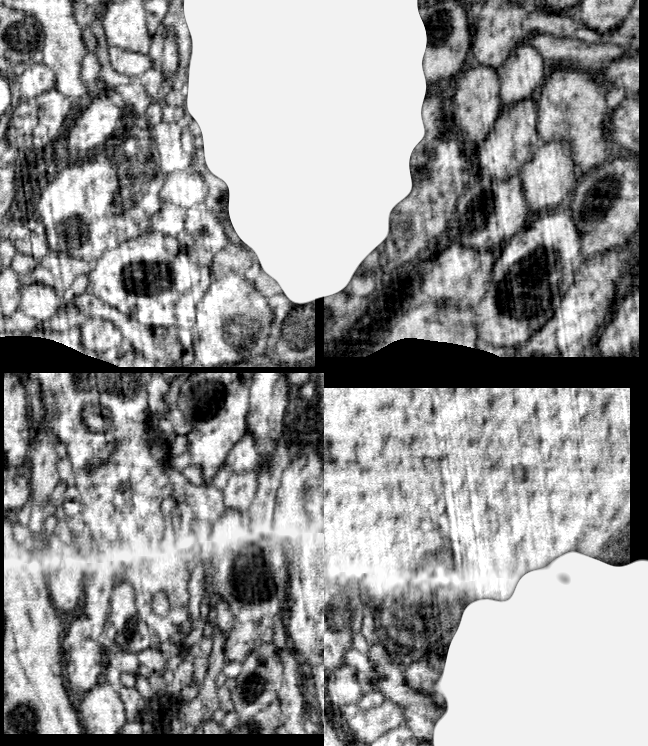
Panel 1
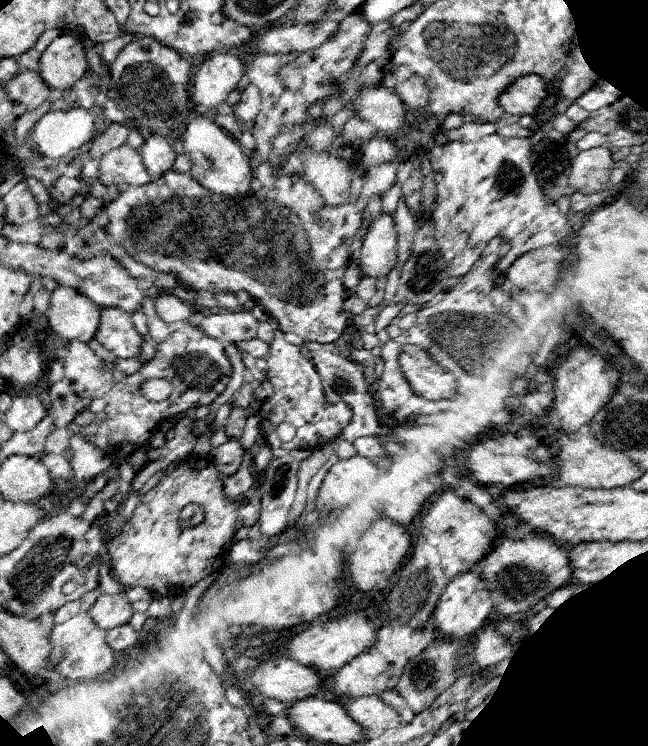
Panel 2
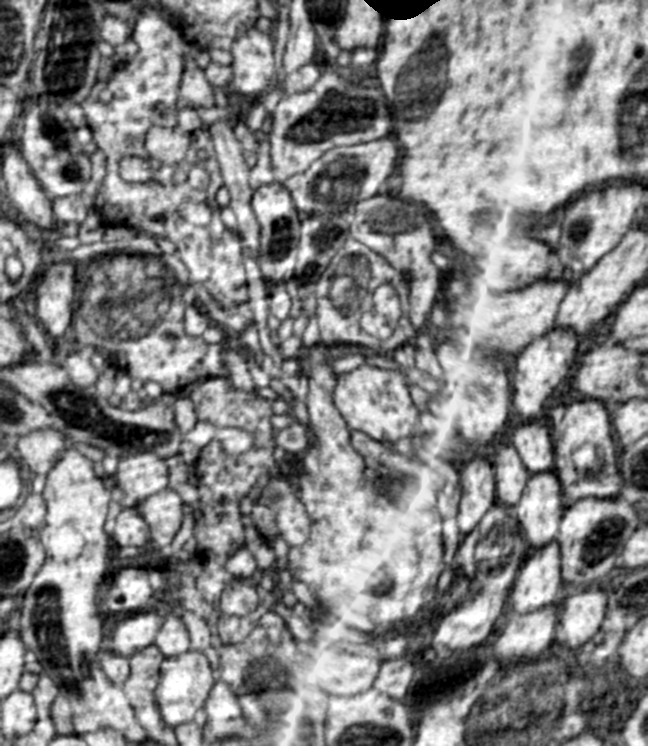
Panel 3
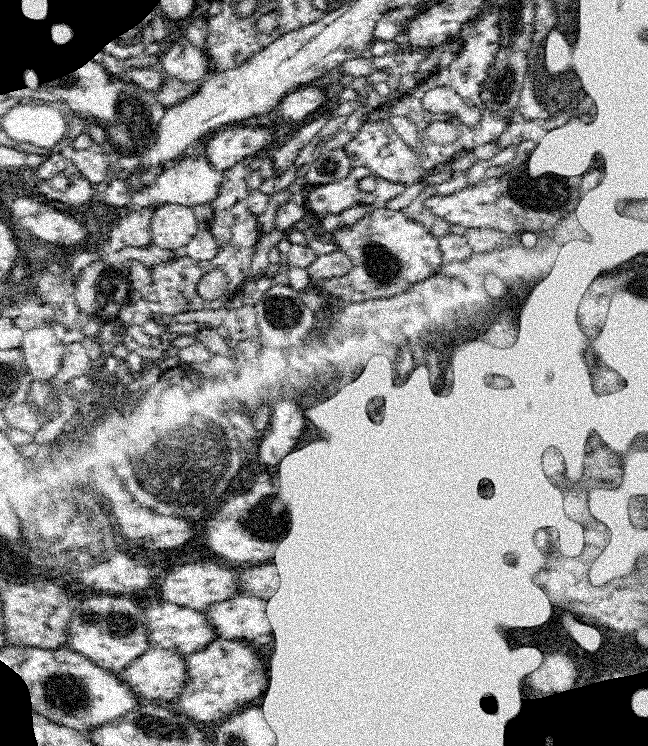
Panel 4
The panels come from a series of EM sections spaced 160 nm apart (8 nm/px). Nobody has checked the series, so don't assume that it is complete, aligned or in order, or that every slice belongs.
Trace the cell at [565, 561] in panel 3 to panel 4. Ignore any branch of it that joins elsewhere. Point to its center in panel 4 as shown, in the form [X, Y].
[158, 675]

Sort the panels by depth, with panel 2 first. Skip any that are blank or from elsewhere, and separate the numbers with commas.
2, 3, 1, 4

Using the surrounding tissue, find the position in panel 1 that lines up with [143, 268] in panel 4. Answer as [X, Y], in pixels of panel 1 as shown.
[152, 67]

